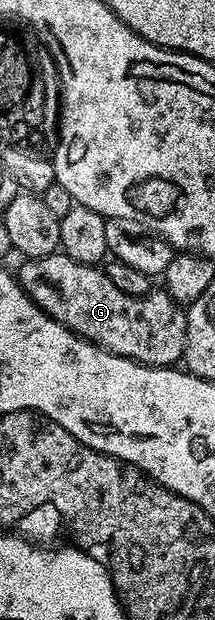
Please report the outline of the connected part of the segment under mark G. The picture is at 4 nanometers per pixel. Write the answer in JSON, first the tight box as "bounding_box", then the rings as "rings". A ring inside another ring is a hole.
{"bounding_box":[16,252,186,366],"rings":[[[55,252],[43,258],[26,258],[23,266],[16,270],[16,277],[26,295],[58,323],[65,326],[67,331],[79,334],[95,342],[103,351],[123,360],[133,360],[138,364],[152,366],[170,366],[173,358],[181,359],[186,353],[186,331],[179,328],[180,318],[170,310],[149,310],[142,298],[133,298],[128,292],[118,287],[105,269],[97,265],[89,266],[83,262],[72,260],[72,256]]]}

